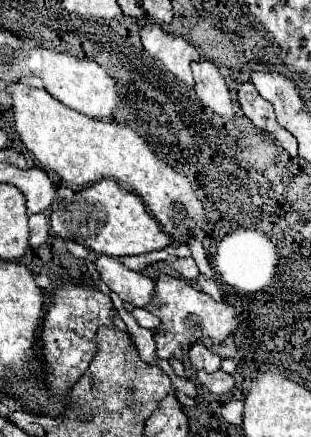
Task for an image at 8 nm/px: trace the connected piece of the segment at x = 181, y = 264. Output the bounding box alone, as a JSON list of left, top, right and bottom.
[170,257,200,281]

